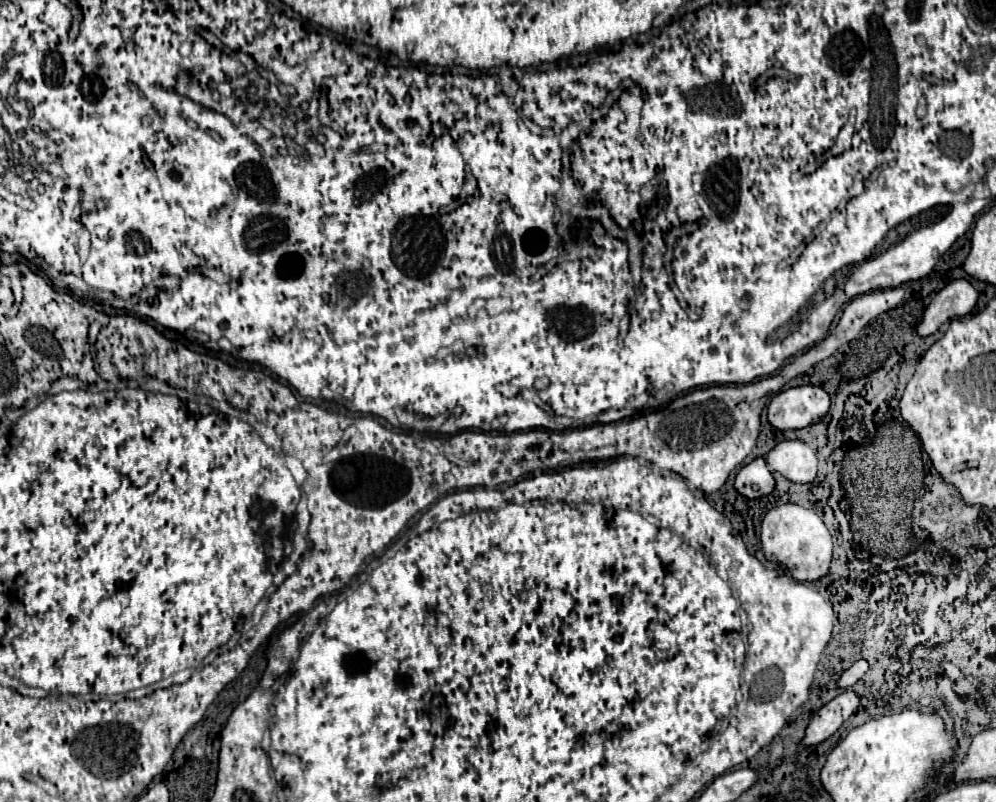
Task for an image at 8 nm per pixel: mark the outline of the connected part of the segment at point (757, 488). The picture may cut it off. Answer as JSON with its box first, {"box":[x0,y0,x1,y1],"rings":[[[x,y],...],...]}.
{"box":[735,458,775,498],"rings":[[[755,458],[751,464],[743,466],[735,478],[735,488],[745,498],[767,496],[775,486],[775,480],[767,468],[765,458]]]}

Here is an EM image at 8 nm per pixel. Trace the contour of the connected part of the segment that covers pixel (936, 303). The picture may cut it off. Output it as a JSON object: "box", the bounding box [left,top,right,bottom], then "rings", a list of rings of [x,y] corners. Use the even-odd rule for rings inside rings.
{"box":[917,278,979,336],"rings":[[[959,278],[959,280],[949,282],[943,290],[939,290],[935,294],[935,298],[925,308],[923,320],[917,328],[919,334],[929,336],[929,334],[937,332],[941,328],[941,324],[949,322],[951,318],[967,316],[975,308],[977,298],[979,298],[979,292],[975,290],[975,286],[969,280]]]}

